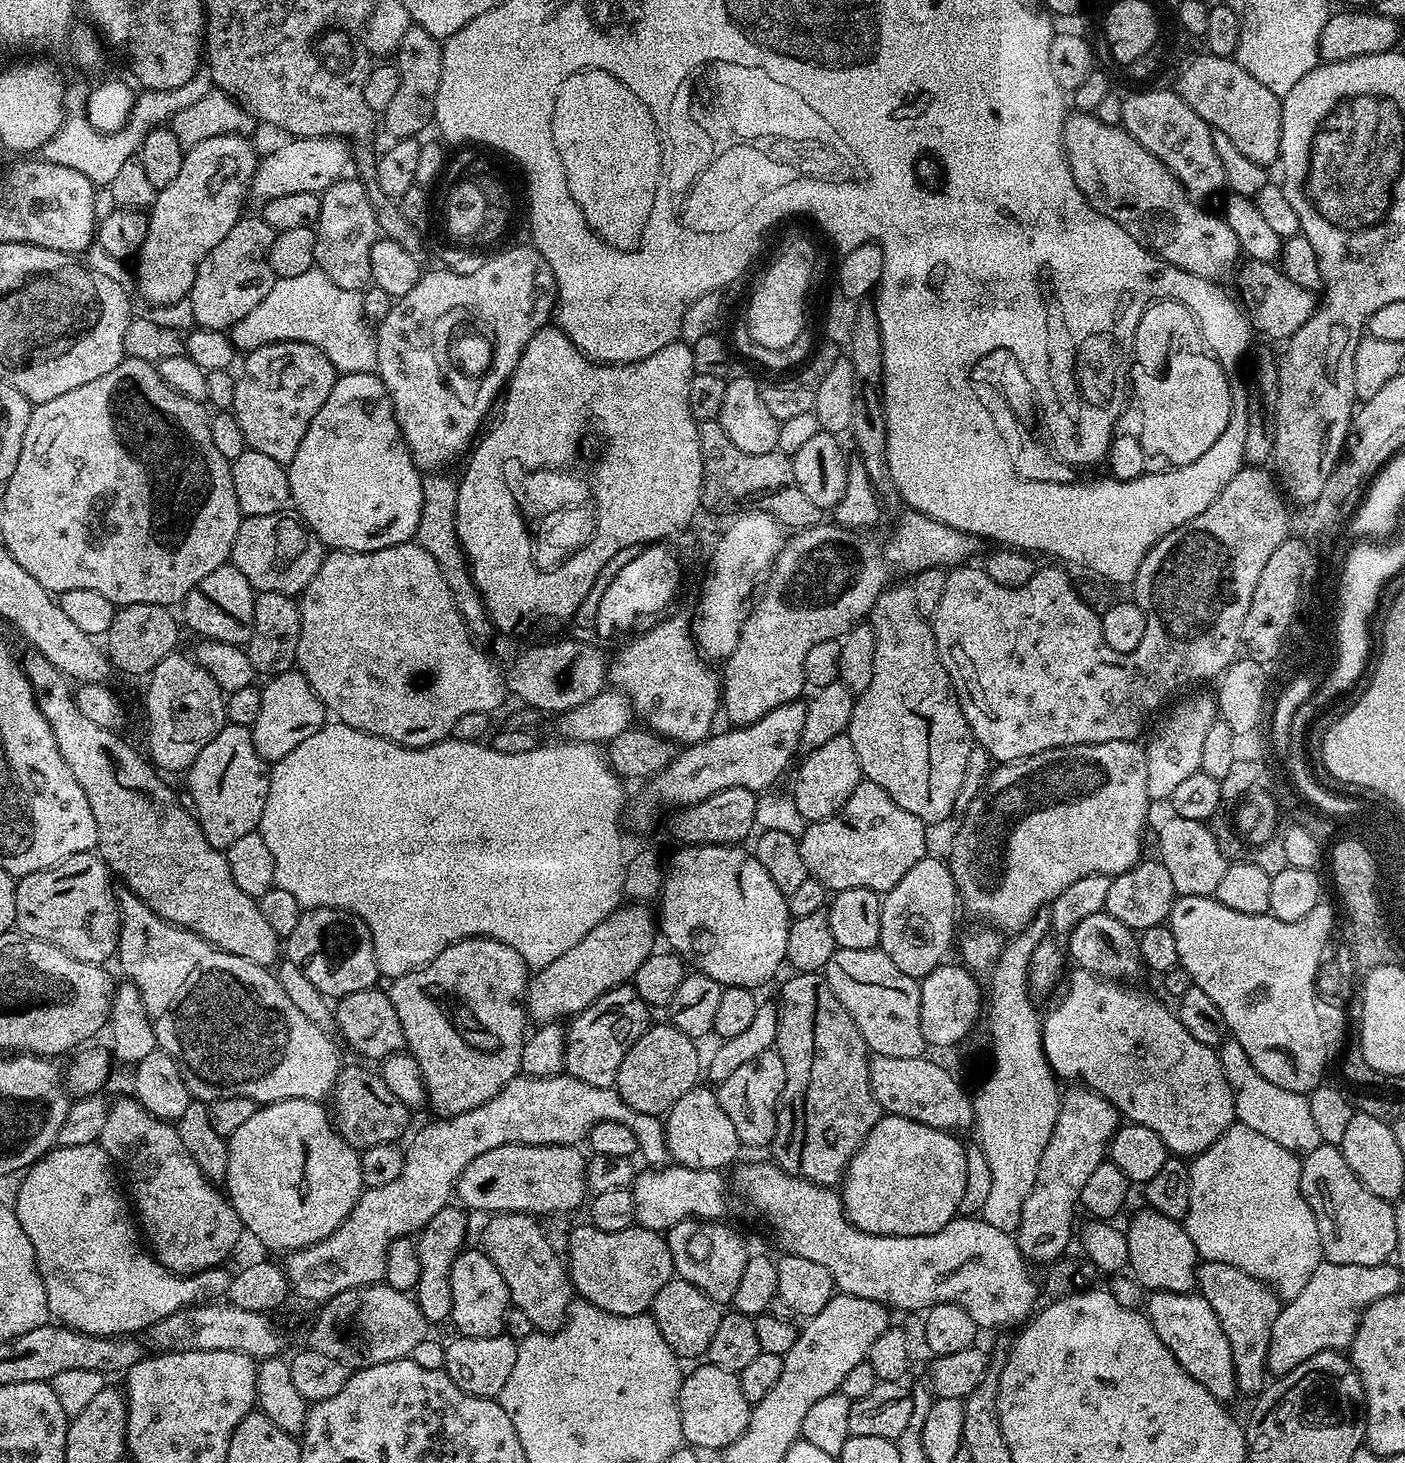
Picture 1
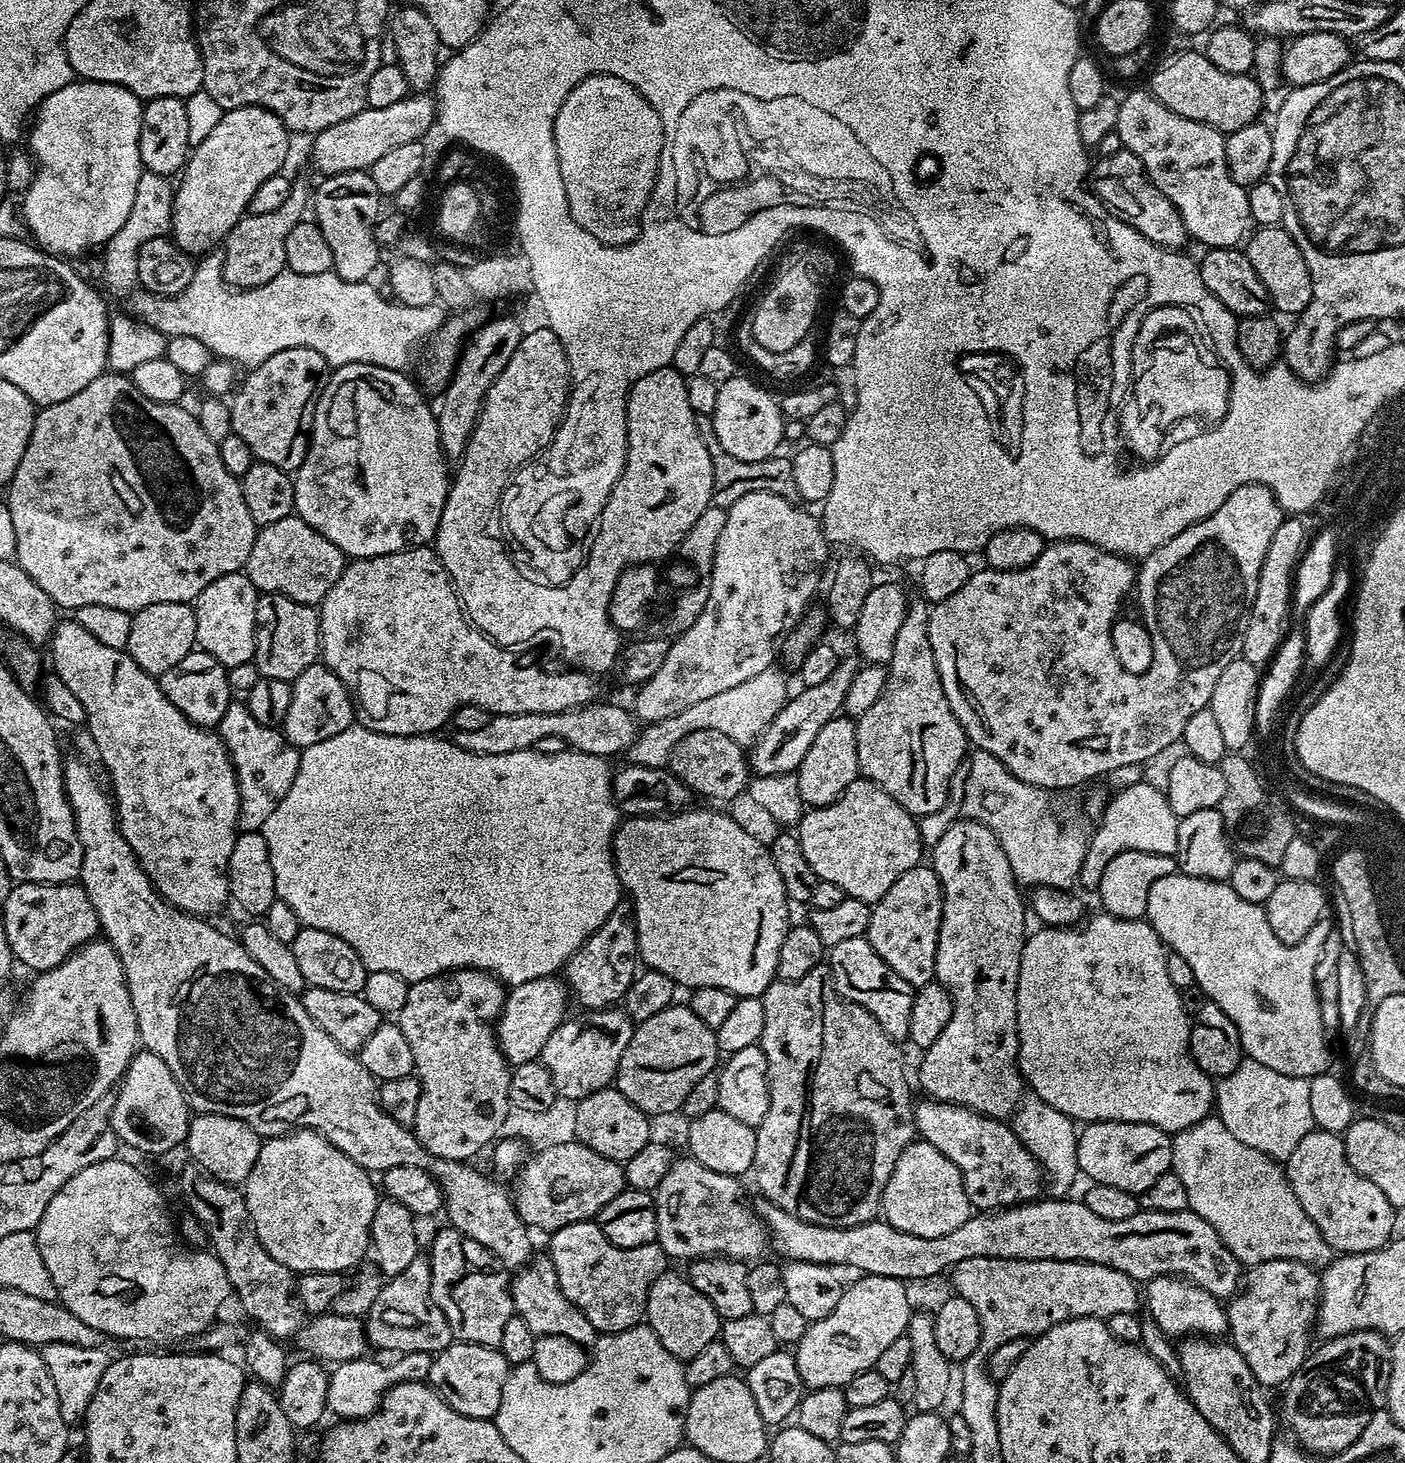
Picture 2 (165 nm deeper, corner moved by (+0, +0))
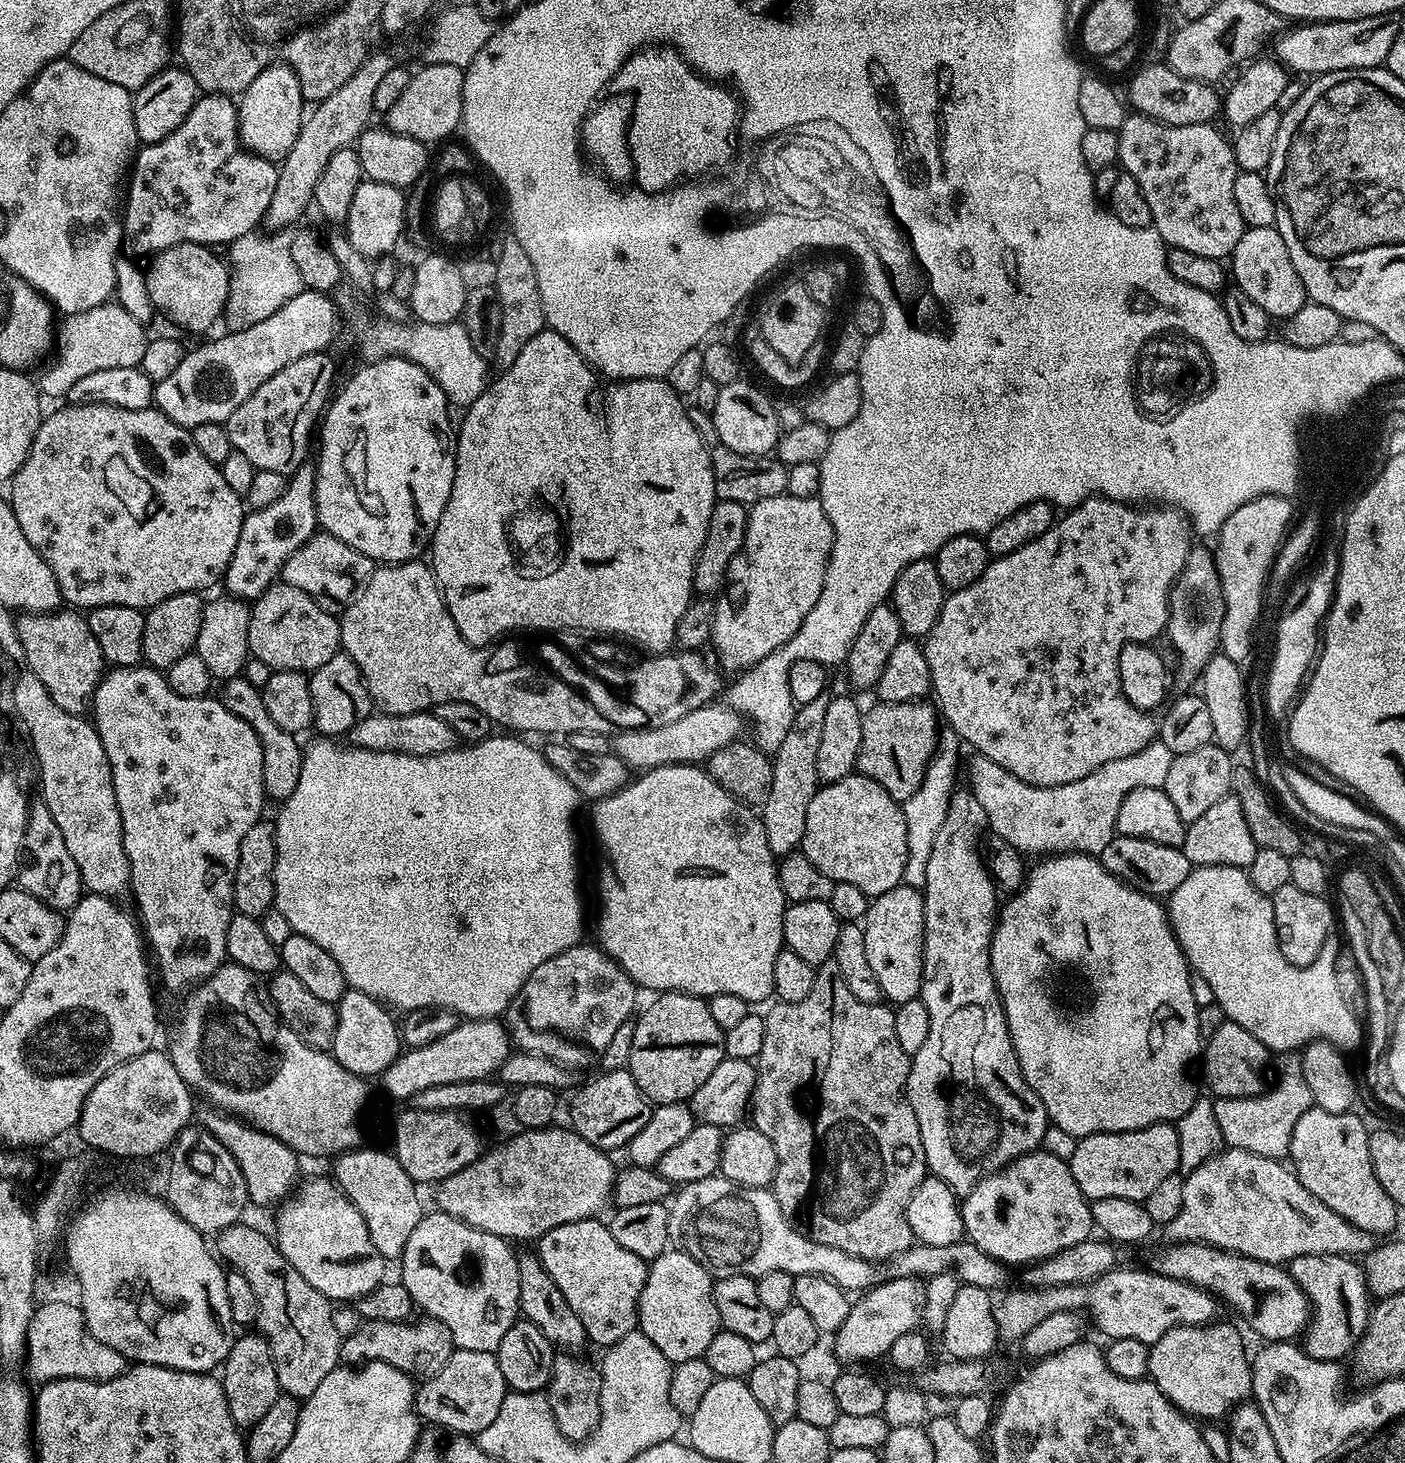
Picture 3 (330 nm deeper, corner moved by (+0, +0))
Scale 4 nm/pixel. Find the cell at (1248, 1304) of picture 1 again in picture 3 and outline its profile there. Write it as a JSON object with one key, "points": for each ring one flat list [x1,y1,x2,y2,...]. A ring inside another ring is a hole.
{"points":[[1303,1256,1292,1260,1290,1271,1310,1305,1310,1323,1302,1336,1304,1353,1315,1360,1343,1361,1368,1325,1370,1293,1363,1267,1346,1256]]}

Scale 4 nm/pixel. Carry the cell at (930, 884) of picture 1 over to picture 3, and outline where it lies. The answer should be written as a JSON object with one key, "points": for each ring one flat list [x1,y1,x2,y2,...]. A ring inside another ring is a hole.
{"points":[[901,882,894,890,875,897,862,921,866,962,878,978,881,997,898,1006,920,995,924,973,924,894,919,888]]}

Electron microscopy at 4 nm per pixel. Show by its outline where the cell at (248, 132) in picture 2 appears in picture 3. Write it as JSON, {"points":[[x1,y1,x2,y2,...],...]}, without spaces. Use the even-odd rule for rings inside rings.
{"points":[[283,62,262,70,262,74,258,74,258,78,254,78,254,82,240,93,238,115,239,143,254,156,273,162,283,160,286,154,290,154,290,146,294,146,294,138,298,138,306,115,306,101,296,71]]}

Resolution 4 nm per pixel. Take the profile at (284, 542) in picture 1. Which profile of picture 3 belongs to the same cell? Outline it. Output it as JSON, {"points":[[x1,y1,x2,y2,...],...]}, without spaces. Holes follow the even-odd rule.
{"points":[[320,530,301,548,294,550,294,554,290,554,284,564,282,580,290,586,298,586,298,590,310,594,319,604,327,605,328,600,333,600,334,603,340,604,339,606,344,606,363,588,366,581,372,577,373,571,374,562,369,556]]}

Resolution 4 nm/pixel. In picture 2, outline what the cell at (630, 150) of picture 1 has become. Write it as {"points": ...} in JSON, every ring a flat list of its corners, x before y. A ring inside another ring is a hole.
{"points":[[592,70,568,90,572,92,558,118,556,138,570,216,594,240,624,242,636,232,638,212,652,182,662,138,658,118,614,72]]}

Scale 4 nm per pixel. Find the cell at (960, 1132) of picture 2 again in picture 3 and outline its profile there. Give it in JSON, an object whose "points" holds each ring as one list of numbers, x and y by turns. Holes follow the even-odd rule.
{"points":[[1043,1150,1027,1152,1000,1169,998,1174,980,1180,970,1195,963,1197,960,1217,964,1220,967,1239,978,1246,978,1250,1005,1266,1035,1266,1062,1250,1078,1246,1094,1232,1091,1203,1084,1197,1082,1190,1078,1190,1078,1182,1074,1182,1074,1174,1068,1168,1068,1161]]}

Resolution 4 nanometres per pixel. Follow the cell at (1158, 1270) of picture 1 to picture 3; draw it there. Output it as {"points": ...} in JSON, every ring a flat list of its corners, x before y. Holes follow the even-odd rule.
{"points":[[1219,1324,1175,1328,1148,1349,1147,1379,1158,1386,1160,1393,1179,1412,1197,1421,1223,1421,1237,1405,1249,1399,1252,1391,1250,1352,1244,1349,1244,1340,1238,1329,1228,1324]]}

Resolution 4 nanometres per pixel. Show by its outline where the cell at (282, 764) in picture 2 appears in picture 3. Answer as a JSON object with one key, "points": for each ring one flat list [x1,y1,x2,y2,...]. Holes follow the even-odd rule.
{"points":[[238,675,229,680,223,681,218,688,218,699,230,710,230,714,238,714,242,722,246,722,258,734,262,742,262,762,264,763,264,795,269,801,283,802,294,794,294,786,298,786,298,774,302,774,302,762,304,752,295,735,282,726,277,726,270,719,270,714,266,710,266,702,262,702,260,689,254,687,244,675]]}

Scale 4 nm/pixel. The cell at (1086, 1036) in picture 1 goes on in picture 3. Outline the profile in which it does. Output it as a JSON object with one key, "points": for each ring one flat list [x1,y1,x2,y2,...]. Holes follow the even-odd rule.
{"points":[[1082,852,1053,854,1037,859,1033,864,1036,865,1027,869,1023,888,1009,895,1005,904,1003,901,996,917,996,927,992,929,992,945,988,948,996,989,1004,1004,1010,1038,1026,1082,1034,1094,1042,1098,1042,1106,1046,1106,1049,1121,1077,1138,1095,1132,1129,1132,1151,1124,1180,1120,1182,1114,1186,1114,1186,1110,1190,1110,1190,1106,1194,1106,1198,1099,1198,1092,1187,1072,1188,1063,1201,1055,1202,1039,1194,994,1190,994,1192,972,1176,935,1172,933,1165,905,1157,897,1147,896,1145,892,1131,888,1105,870,1097,857,1086,856]]}

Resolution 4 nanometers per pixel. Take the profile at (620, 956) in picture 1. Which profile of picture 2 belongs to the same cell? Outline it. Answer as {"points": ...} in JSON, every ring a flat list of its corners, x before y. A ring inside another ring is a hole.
{"points":[[555,975,534,978,530,982,513,984,507,989,504,997,504,1008,497,1021,497,1043,509,1065,525,1064,539,1060,546,1038,566,1019,564,1007,570,1004,568,986],[557,979,557,980,556,980]]}

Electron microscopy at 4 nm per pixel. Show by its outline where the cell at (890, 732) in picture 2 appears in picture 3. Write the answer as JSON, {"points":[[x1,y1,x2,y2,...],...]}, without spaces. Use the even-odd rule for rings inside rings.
{"points":[[876,702,872,709,864,712,862,746,858,750,856,768,859,775,878,782,890,798,906,801,922,786,942,731,941,725,936,725,937,709,933,705,932,708,928,702]]}

